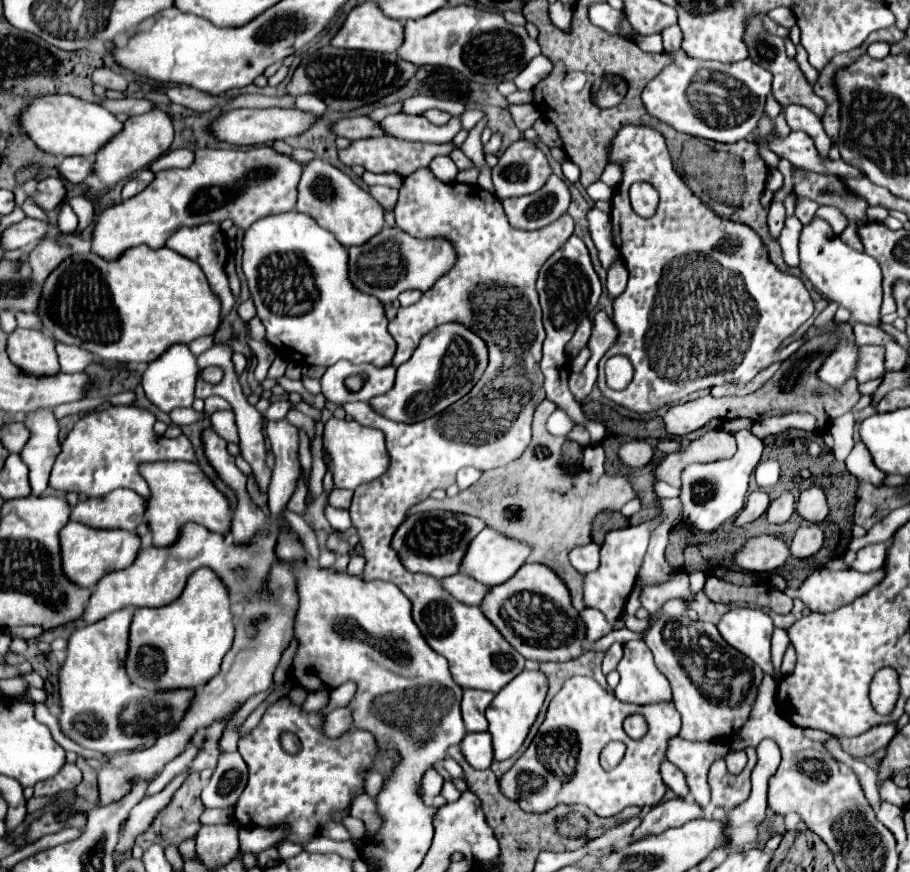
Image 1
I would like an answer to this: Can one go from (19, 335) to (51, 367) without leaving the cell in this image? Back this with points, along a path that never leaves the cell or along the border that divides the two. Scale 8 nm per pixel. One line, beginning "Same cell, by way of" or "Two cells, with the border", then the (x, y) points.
Same cell, by way of (35, 351)

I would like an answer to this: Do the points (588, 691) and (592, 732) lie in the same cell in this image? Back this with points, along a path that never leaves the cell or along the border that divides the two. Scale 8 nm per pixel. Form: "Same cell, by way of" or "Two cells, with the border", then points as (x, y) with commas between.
Same cell, by way of (580, 709)

